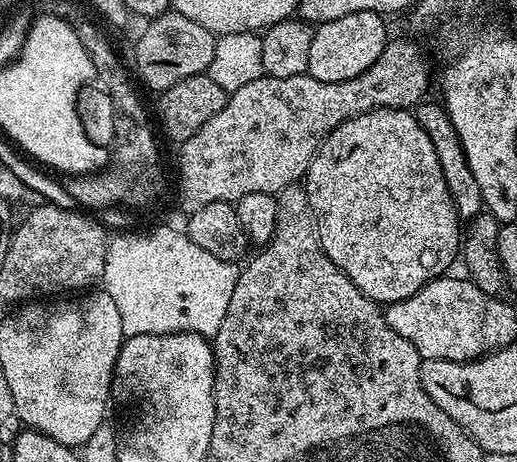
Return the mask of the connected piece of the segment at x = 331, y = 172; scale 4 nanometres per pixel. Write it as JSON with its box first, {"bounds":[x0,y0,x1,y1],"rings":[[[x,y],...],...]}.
{"bounds":[304,107,460,305],"rings":[[[381,107],[344,121],[325,139],[316,157],[310,162],[304,186],[308,201],[318,219],[318,232],[324,253],[328,253],[330,260],[350,278],[352,285],[356,285],[356,289],[360,289],[362,295],[367,295],[379,305],[389,305],[412,297],[426,283],[445,276],[449,272],[446,270],[453,265],[454,259],[456,263],[459,258],[458,223],[460,224],[460,216],[458,210],[454,208],[454,202],[448,193],[448,185],[444,185],[444,173],[440,169],[440,161],[436,161],[436,149],[432,149],[432,141],[428,141],[428,133],[424,133],[424,129],[418,124],[417,114],[409,110],[401,107]]]}

